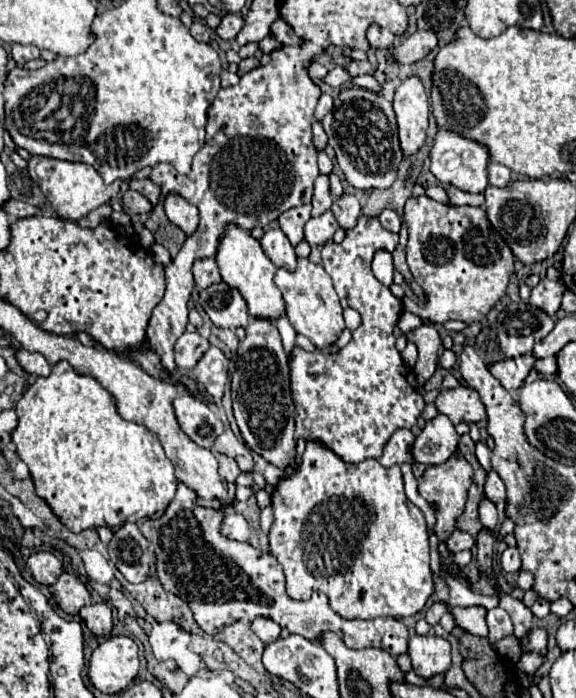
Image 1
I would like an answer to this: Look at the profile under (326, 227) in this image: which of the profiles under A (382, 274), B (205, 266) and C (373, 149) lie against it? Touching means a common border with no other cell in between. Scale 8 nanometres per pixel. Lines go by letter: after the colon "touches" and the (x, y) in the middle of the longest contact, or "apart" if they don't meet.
A: apart
B: apart
C: apart

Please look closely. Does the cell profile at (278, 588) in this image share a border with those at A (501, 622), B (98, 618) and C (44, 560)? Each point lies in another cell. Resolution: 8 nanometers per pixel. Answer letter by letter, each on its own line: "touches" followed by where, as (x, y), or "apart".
A: apart
B: apart
C: apart

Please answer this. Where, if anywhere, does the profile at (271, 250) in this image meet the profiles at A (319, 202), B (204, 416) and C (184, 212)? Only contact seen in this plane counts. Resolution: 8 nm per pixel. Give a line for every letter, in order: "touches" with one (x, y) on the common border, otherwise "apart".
A: apart
B: apart
C: apart

